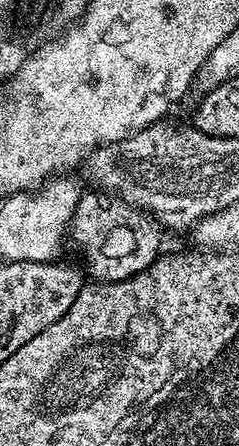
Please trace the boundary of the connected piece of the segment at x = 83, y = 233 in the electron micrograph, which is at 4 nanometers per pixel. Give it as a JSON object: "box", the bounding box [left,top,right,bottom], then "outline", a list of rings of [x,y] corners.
{"box":[68,192,163,283],"outline":[[[102,192],[83,193],[78,199],[78,206],[74,210],[74,217],[70,219],[68,227],[69,241],[74,241],[82,249],[82,258],[86,261],[84,270],[99,283],[123,282],[125,278],[136,276],[144,272],[160,256],[163,231],[157,225],[152,224],[151,219],[143,211],[123,202],[120,198],[107,196]]]}

